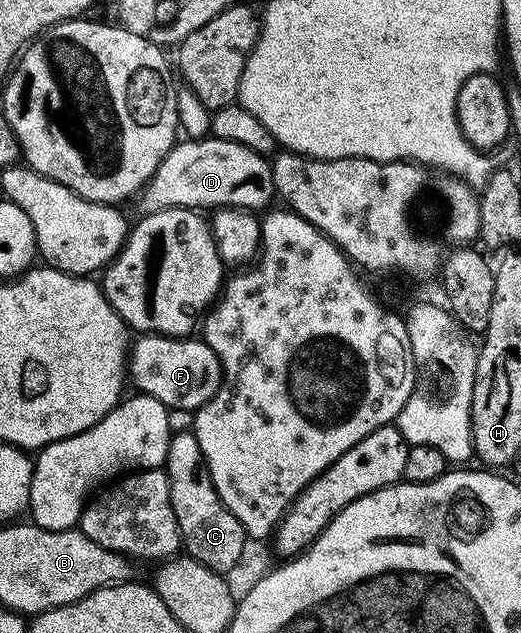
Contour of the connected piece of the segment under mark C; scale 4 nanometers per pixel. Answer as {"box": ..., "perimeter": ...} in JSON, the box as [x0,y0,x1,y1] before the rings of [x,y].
{"box":[165,431,248,574],"perimeter":[[[176,431],[171,437],[165,471],[171,483],[173,514],[177,514],[177,526],[186,555],[203,563],[213,571],[226,574],[241,555],[241,548],[248,539],[241,522],[221,502],[211,481],[201,446],[197,446],[194,431]]]}

